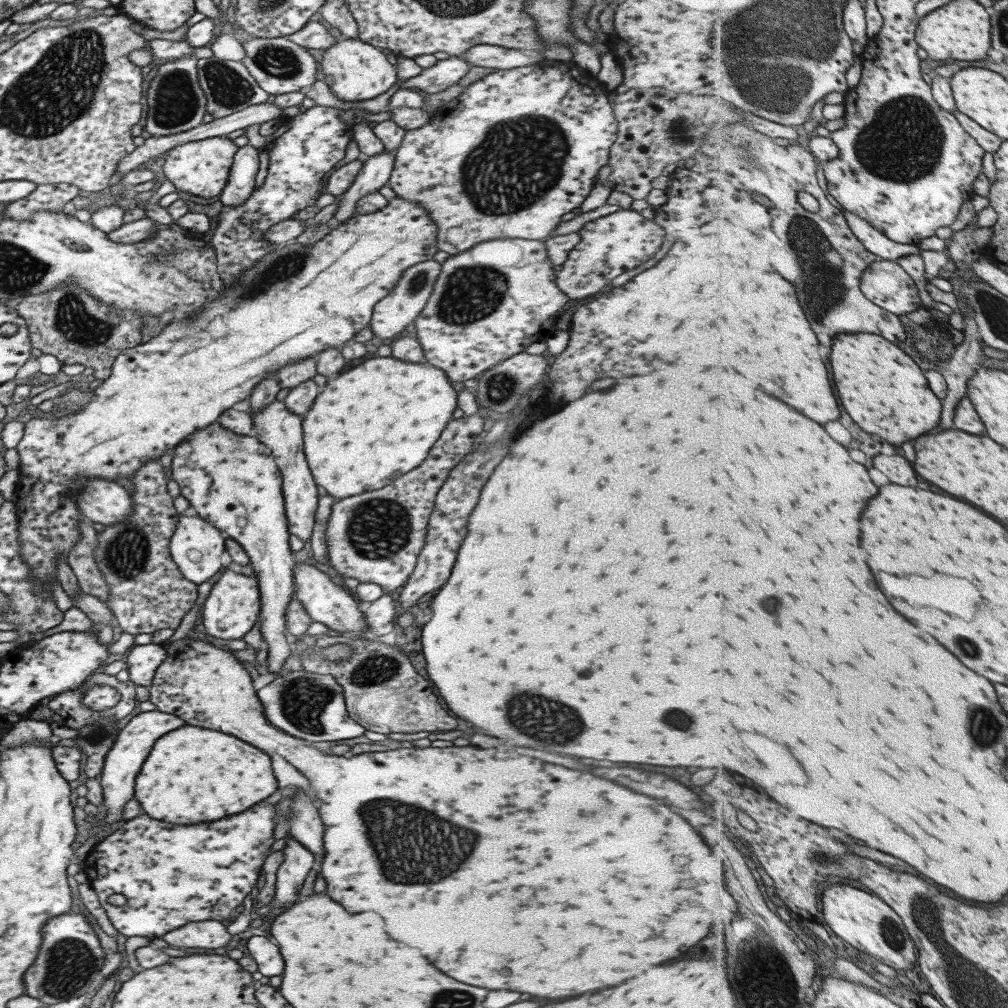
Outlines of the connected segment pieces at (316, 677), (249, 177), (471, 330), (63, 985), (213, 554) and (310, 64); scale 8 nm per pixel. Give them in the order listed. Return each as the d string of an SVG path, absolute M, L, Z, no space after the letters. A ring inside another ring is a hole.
M293 671L277 676L270 684L260 688L257 696L270 724L304 741L309 740L312 743L350 740L366 732L364 726L348 714L343 689L332 674Z
M248 144L242 146L234 155L229 172L228 182L219 194L220 202L227 206L238 206L248 200L254 191L256 173L258 172L260 158L258 151Z
M488 240L448 257L441 264L432 294L414 324L426 362L444 370L451 382L466 382L470 378L476 379L502 360L525 352L532 342L552 338L556 332L552 318L556 318L570 302L570 297L556 284L554 265L548 257L545 241L541 240Z
M66 913L52 916L52 920L48 920L44 926L44 942L40 946L38 958L24 974L26 994L38 998L46 1006L78 998L100 979L105 955L96 932L84 915Z
M181 515L169 544L173 561L189 582L197 586L214 579L222 568L220 556L225 550L226 535L212 523L198 516ZM212 578L212 579L210 579Z
M243 37L242 46L246 51L246 58L242 64L250 75L256 80L259 88L270 95L279 96L290 92L299 92L316 81L318 71L316 60L308 49L298 46L288 37L280 38L254 38Z

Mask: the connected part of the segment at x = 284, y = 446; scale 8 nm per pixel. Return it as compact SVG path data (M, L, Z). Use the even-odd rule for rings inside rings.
M272 400L264 410L252 412L254 436L265 444L274 457L276 466L282 475L282 494L285 500L285 515L290 534L300 540L310 540L316 522L318 498L322 493L315 483L303 450L303 416L290 412L284 402Z

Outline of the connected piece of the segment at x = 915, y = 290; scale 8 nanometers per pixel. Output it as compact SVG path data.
M882 259L872 263L861 282L862 292L896 314L910 314L923 306L918 281L899 261Z

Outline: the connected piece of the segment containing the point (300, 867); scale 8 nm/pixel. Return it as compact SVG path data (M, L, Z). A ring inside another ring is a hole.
M290 834L286 837L288 837L288 841L282 849L282 851L284 851L284 862L282 862L280 868L277 870L275 895L270 904L270 906L276 906L276 908L288 908L288 906L292 906L292 904L298 900L300 897L298 893L302 890L302 884L304 884L306 876L310 874L310 870L312 870L312 866L314 866L314 855L312 852L303 844L300 844L298 840L294 840Z

